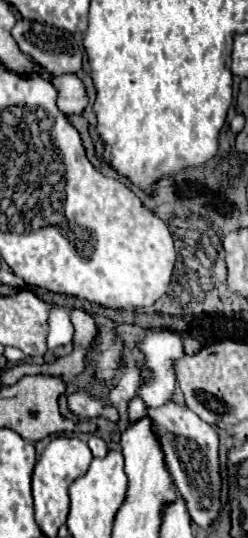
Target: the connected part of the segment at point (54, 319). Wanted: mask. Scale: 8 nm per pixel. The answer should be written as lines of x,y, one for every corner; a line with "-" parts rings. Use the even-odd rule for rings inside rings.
52,307
48,313
48,347
64,347
72,341
72,323
68,319
68,309

